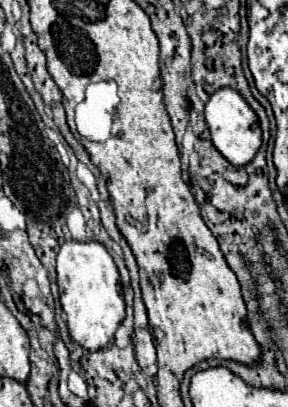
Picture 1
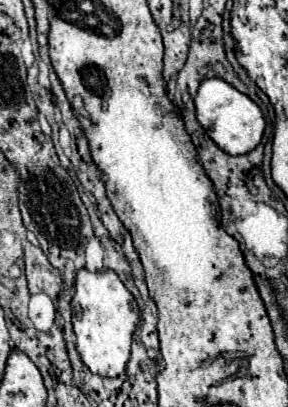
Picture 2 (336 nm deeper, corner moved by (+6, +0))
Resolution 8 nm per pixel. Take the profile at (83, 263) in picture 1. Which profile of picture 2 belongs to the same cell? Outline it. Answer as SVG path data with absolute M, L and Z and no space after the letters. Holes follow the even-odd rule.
M81 268L75 278L75 296L71 300L73 308L73 332L75 346L83 364L99 376L117 376L125 370L129 360L129 350L133 342L133 332L139 324L139 306L133 294L123 286L113 270L89 272Z

